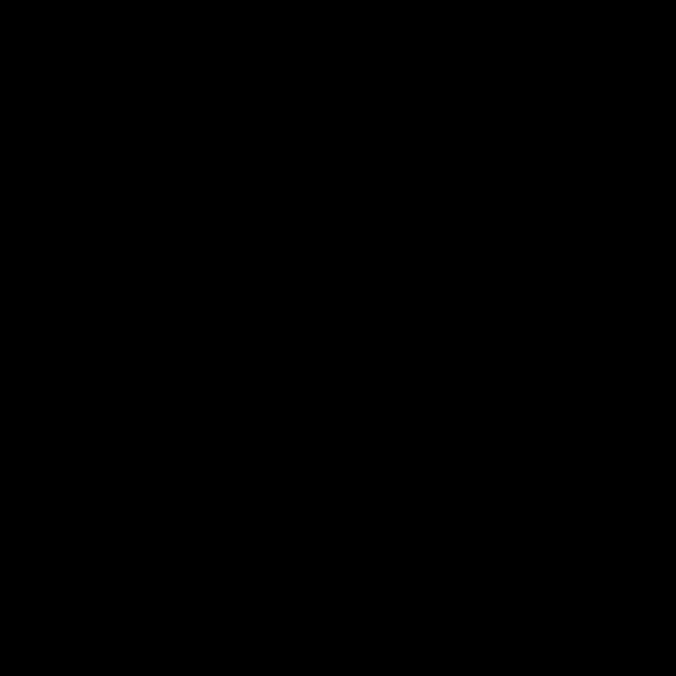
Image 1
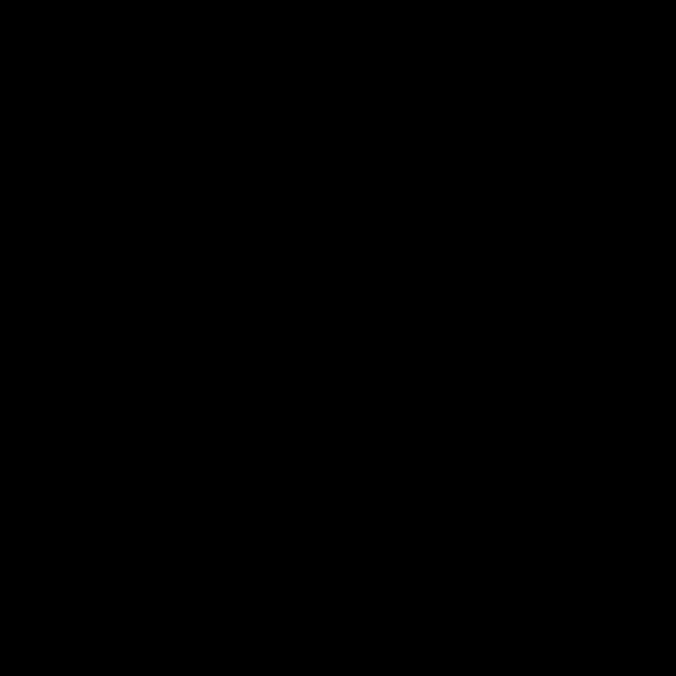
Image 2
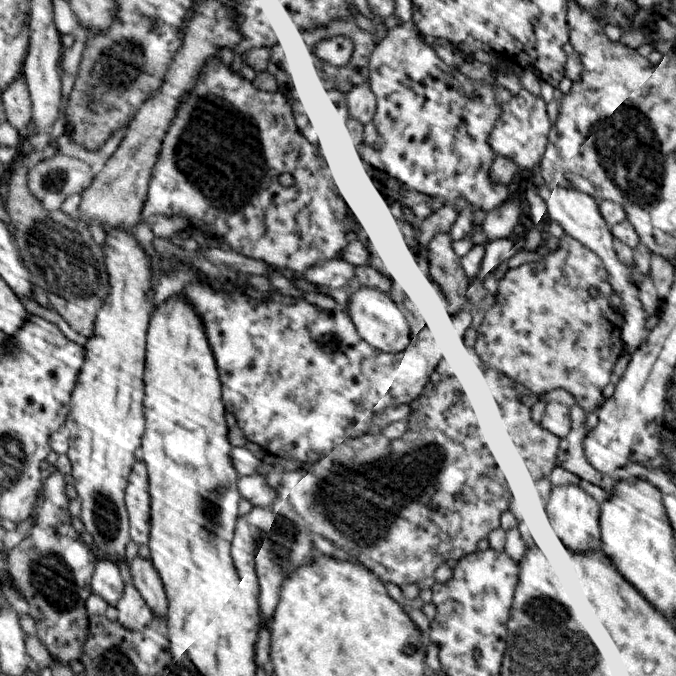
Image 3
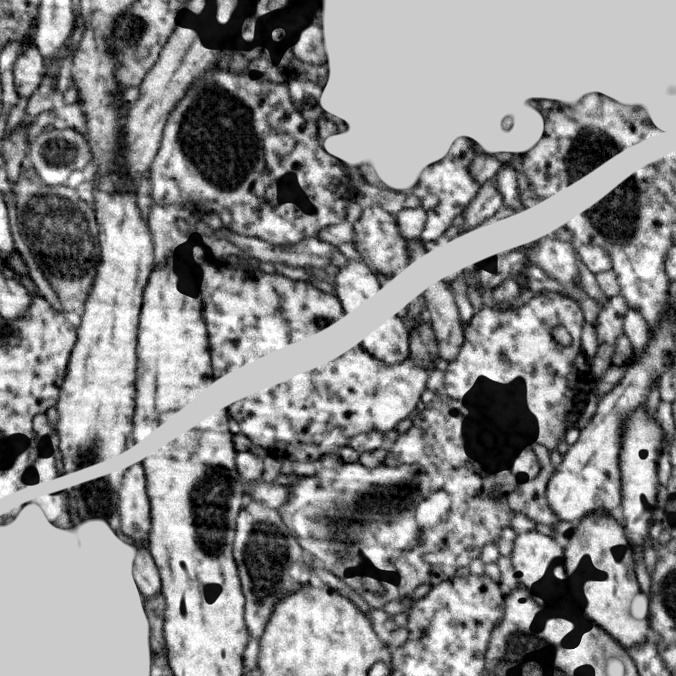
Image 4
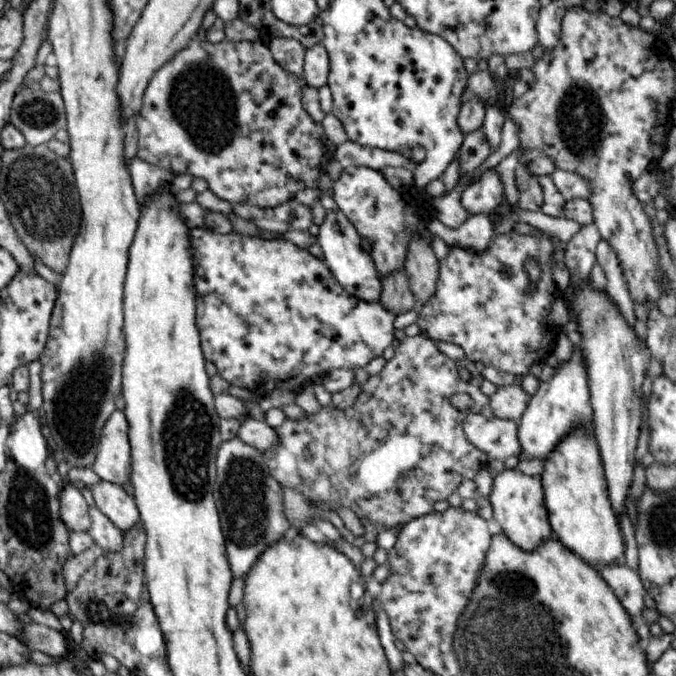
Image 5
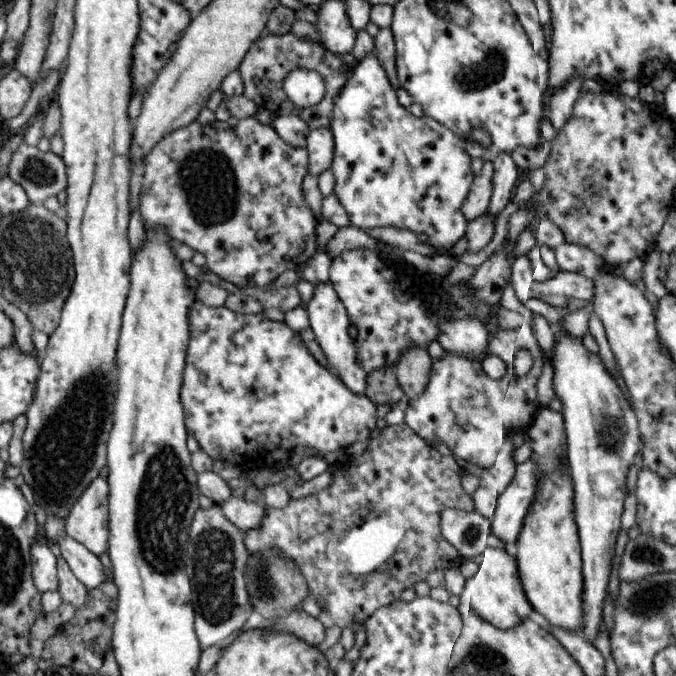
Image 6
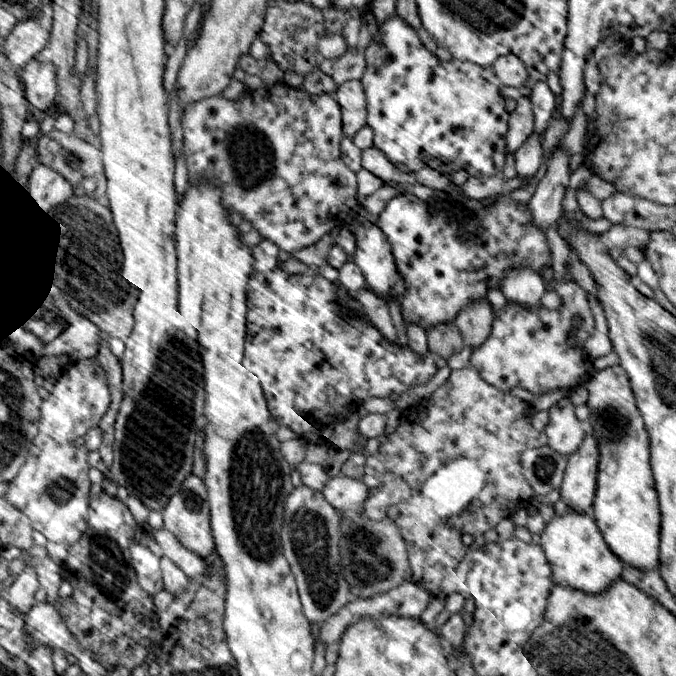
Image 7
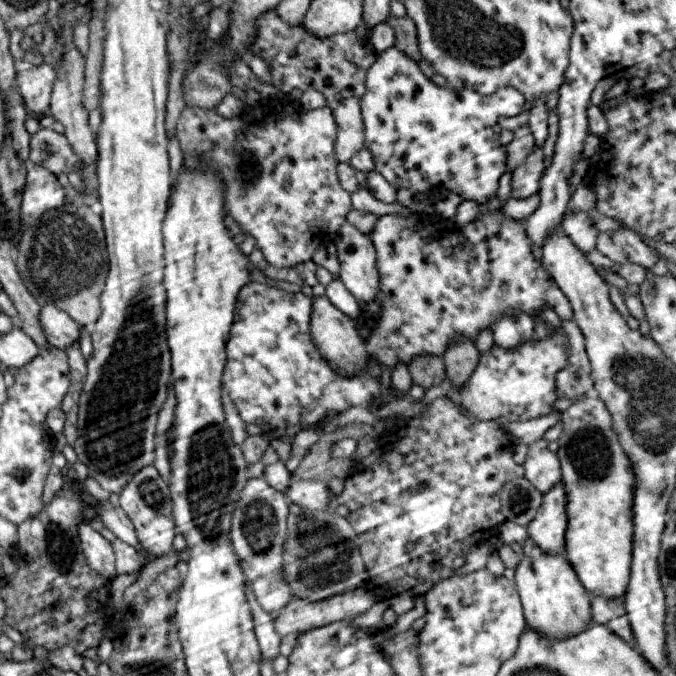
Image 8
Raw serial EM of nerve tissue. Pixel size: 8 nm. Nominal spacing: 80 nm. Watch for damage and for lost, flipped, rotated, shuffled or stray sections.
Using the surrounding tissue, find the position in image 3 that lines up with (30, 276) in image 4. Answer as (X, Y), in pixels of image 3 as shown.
(36, 299)

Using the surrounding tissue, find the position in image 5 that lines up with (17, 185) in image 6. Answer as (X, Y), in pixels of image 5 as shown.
(19, 127)

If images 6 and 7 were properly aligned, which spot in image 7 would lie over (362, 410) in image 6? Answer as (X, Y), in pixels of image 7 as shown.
(423, 357)

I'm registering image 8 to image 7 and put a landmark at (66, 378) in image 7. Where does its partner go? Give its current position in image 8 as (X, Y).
(27, 360)

